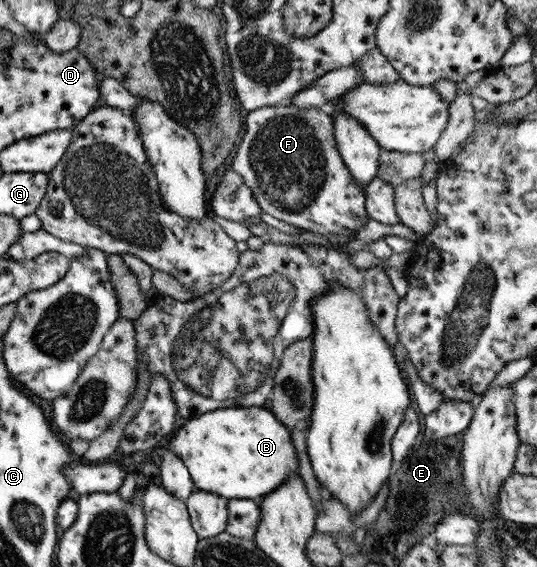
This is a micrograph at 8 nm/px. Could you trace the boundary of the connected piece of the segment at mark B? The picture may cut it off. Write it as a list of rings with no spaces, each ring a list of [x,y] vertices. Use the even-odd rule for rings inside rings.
[[[263,407],[251,408],[226,408],[208,412],[200,418],[185,420],[185,423],[172,432],[168,449],[176,452],[176,455],[184,461],[186,468],[200,491],[220,495],[227,499],[248,499],[259,501],[262,496],[268,496],[272,490],[276,490],[288,476],[299,474],[300,460],[296,455],[296,449],[290,440],[288,428],[276,420],[274,413]]]

